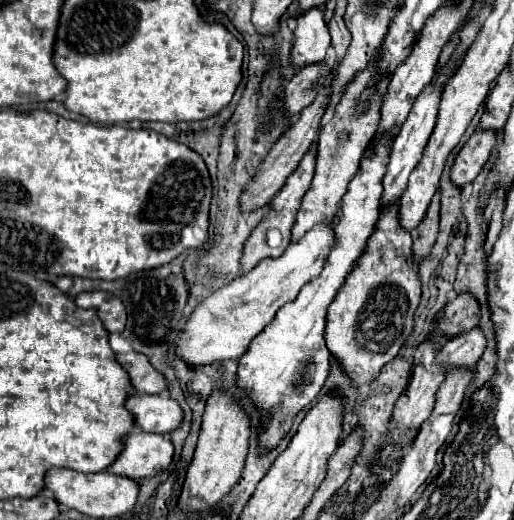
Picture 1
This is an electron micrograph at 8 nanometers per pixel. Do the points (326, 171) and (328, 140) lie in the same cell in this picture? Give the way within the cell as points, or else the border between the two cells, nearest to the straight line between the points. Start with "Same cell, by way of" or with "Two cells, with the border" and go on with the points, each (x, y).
Same cell, by way of (325, 154)

